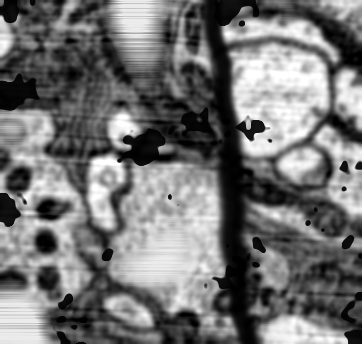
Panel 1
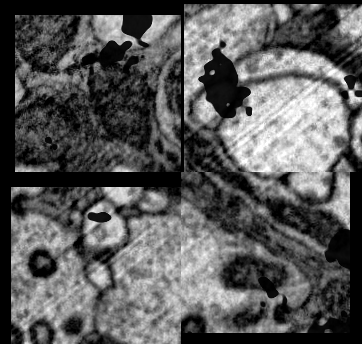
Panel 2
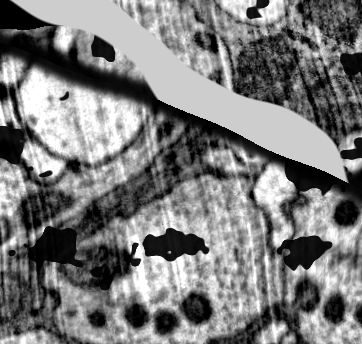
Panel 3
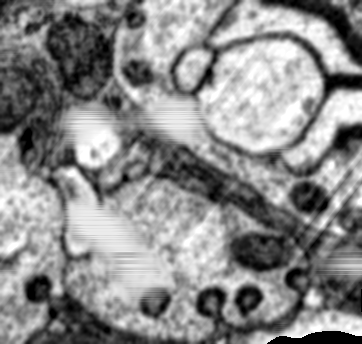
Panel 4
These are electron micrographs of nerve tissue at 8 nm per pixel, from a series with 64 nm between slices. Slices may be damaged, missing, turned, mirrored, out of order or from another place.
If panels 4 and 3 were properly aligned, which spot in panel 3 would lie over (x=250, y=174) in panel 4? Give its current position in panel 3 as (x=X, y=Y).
(x=94, y=183)

